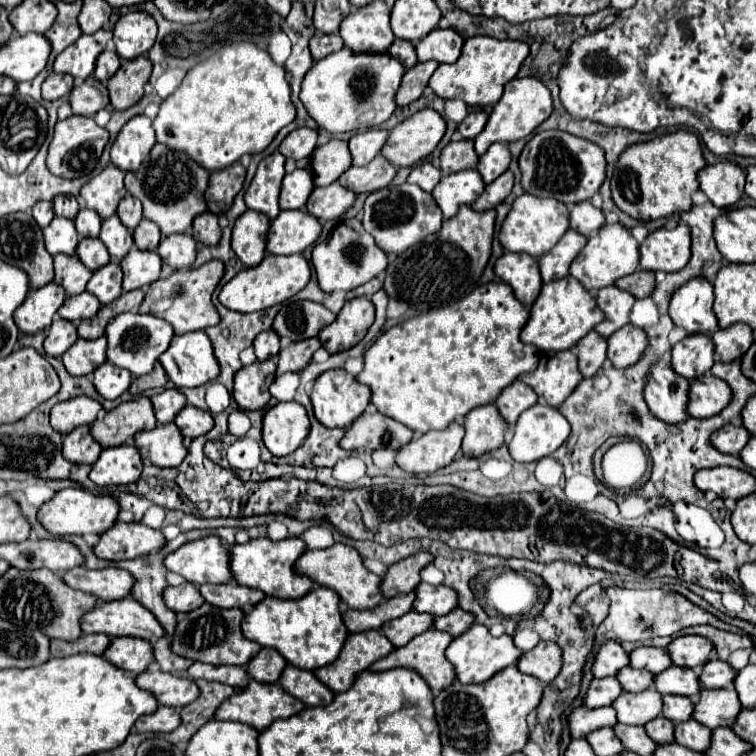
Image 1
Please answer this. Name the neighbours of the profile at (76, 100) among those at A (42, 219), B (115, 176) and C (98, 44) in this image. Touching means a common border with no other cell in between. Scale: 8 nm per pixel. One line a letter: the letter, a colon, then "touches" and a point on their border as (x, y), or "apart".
A: apart
B: apart
C: touches (84, 78)

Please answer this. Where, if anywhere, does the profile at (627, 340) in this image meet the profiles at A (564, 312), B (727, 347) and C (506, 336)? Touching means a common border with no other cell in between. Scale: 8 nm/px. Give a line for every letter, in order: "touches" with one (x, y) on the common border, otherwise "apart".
A: apart
B: apart
C: apart

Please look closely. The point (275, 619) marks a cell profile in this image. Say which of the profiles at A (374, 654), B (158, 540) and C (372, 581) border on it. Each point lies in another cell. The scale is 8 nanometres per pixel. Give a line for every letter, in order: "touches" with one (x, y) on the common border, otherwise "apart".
A: touches (336, 658)
B: apart
C: touches (333, 590)

